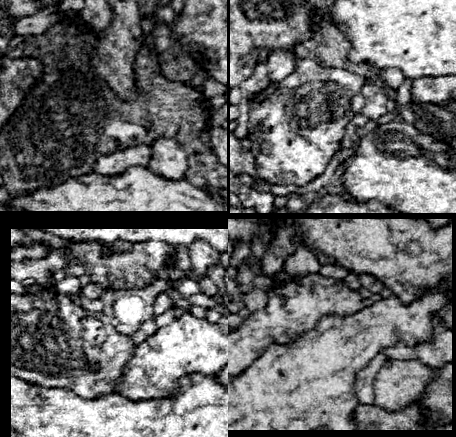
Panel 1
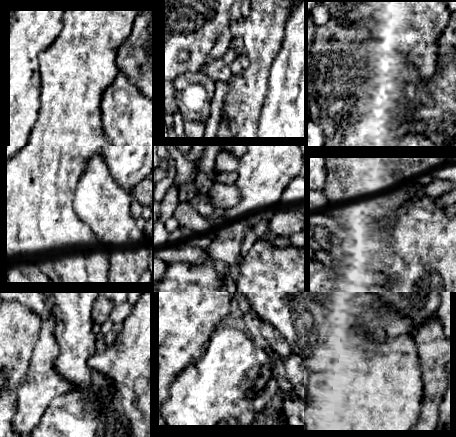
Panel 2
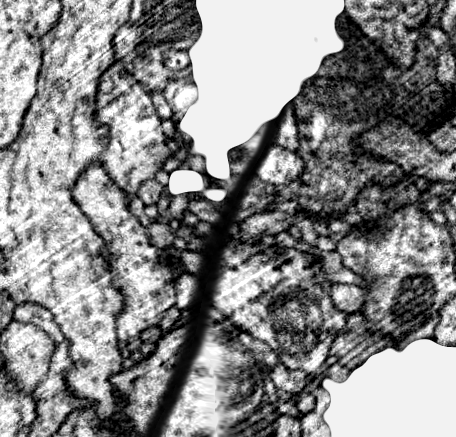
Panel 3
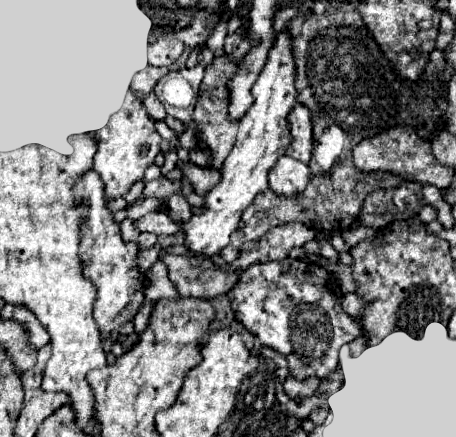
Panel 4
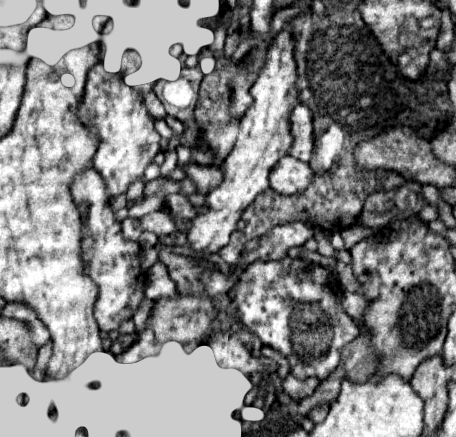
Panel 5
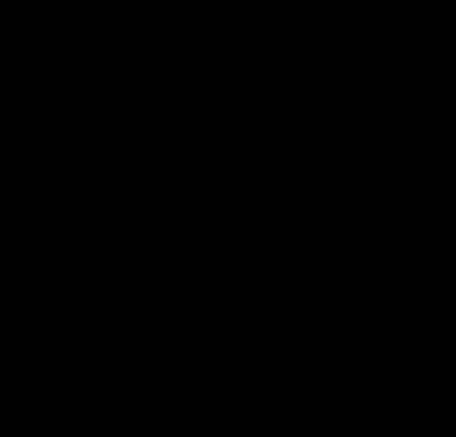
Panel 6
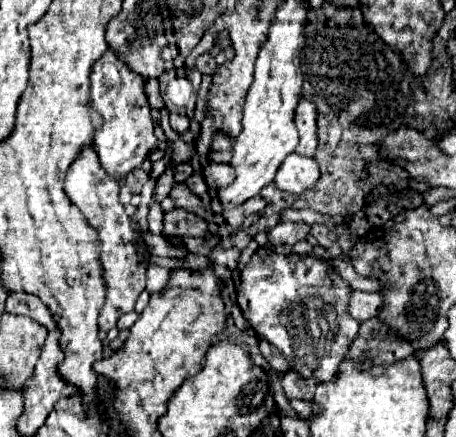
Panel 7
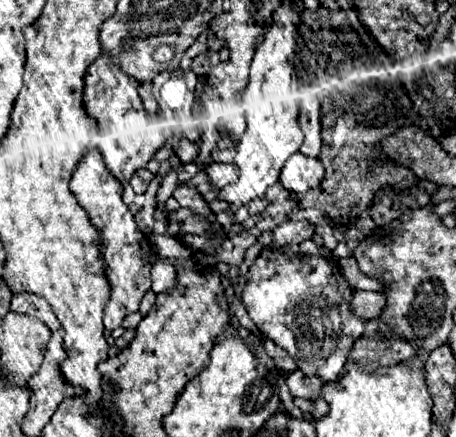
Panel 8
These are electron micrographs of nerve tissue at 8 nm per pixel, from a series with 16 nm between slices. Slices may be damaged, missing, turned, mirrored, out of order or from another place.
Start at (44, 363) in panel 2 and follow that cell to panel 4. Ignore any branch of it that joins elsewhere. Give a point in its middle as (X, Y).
(39, 405)

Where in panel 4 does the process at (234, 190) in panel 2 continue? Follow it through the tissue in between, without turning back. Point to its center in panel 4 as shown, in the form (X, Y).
(203, 180)

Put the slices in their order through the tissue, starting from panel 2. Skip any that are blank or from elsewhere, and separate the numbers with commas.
2, 7, 8, 3, 1, 5, 4

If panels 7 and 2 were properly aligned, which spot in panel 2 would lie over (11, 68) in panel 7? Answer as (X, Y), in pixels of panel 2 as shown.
(22, 98)

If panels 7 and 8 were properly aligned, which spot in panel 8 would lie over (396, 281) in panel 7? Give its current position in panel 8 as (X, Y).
(401, 280)

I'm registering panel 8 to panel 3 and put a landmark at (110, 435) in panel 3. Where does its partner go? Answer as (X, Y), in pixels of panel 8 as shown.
(96, 424)

